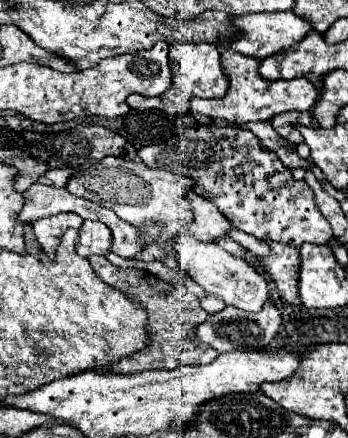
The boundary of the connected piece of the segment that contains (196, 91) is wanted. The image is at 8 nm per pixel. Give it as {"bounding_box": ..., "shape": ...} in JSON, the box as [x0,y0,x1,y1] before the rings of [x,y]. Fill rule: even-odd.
{"bounding_box":[126,43,228,115],"shape":[[[172,43],[168,49],[170,57],[170,69],[174,75],[174,85],[160,97],[142,97],[139,94],[132,94],[126,103],[130,109],[146,111],[146,109],[160,109],[172,115],[188,113],[188,105],[192,97],[212,99],[222,97],[228,91],[228,79],[224,77],[222,65],[220,65],[220,51],[218,47],[210,47],[208,43]]]}

